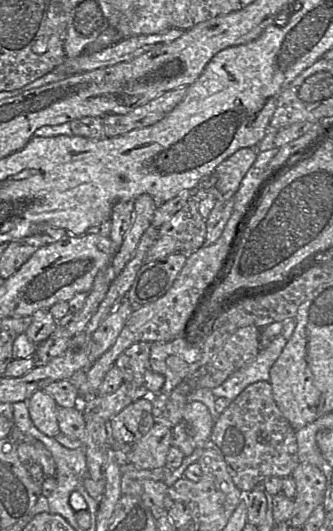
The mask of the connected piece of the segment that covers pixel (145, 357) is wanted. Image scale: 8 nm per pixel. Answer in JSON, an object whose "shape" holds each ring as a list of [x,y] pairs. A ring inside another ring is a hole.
{"shape":[[[149,342],[134,343],[115,361],[128,386],[132,402],[152,393],[160,393],[165,383],[165,377],[151,369],[150,346]]]}

